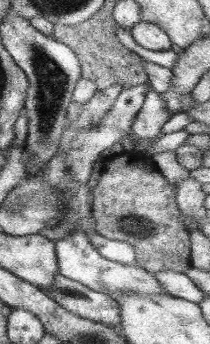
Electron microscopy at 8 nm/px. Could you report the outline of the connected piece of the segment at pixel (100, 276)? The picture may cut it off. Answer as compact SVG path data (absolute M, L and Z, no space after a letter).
M76 231L62 240L56 240L55 252L58 258L58 267L60 267L59 274L95 292L102 292L110 296L114 292L120 292L120 294L134 292L140 296L152 296L152 294L168 296L168 293L164 293L164 289L160 287L158 279L154 279L153 274L138 266L124 265L104 258L92 247L87 234L82 231Z

